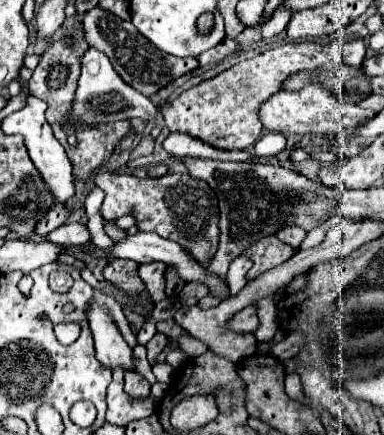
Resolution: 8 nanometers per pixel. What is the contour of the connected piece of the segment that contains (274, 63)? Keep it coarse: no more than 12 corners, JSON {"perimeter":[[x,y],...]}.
{"perimeter":[[283,44],[161,102],[165,124],[215,148],[245,150],[257,108],[285,76],[347,98],[361,74],[341,46]]}

